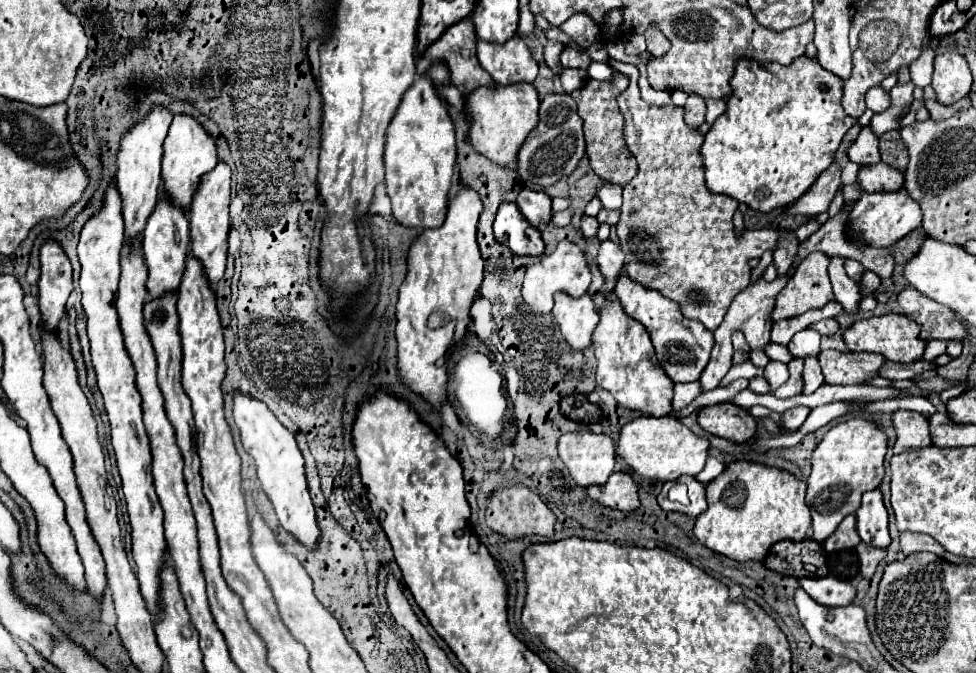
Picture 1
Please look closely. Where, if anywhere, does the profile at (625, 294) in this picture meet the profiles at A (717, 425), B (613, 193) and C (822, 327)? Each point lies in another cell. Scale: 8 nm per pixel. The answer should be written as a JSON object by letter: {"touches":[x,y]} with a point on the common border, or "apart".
{"A":"apart","B":"apart","C":"apart"}

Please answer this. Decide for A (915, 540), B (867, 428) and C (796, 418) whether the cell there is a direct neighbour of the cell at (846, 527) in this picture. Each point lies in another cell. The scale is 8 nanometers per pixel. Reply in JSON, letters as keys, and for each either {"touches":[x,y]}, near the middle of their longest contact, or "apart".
{"A":"apart","B":{"touches":[837,526]},"C":"apart"}

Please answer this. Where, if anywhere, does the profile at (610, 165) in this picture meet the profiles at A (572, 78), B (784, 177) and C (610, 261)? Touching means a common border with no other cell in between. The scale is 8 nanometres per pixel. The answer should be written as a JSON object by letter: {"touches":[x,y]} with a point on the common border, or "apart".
{"A":{"touches":[580,87]},"B":"apart","C":"apart"}

